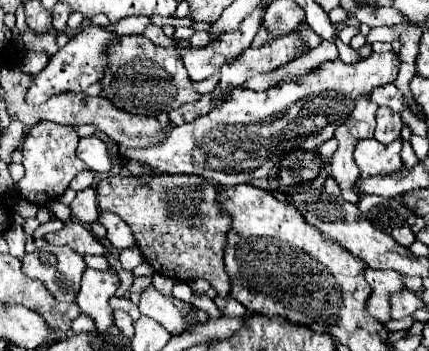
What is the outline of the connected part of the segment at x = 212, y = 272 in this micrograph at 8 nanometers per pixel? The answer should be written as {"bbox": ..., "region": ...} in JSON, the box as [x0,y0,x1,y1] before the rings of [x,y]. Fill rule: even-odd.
{"bbox":[96,175,230,297],"region":[[[110,175],[96,187],[98,207],[114,211],[128,223],[134,233],[136,247],[142,251],[146,263],[156,269],[156,273],[180,281],[190,281],[196,277],[206,279],[220,297],[228,297],[230,279],[222,263],[228,217],[220,215],[214,203],[216,191],[218,185],[212,185],[204,177],[196,175]]]}

